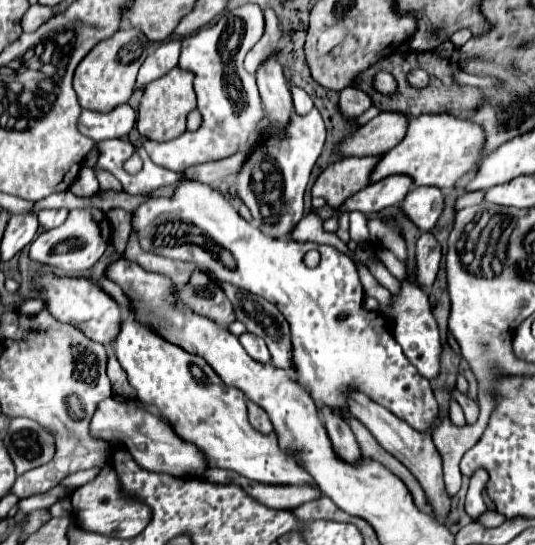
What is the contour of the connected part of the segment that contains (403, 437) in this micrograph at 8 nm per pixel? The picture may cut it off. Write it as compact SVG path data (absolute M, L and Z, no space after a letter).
M350 393L348 405L350 405L350 413L368 427L368 431L376 437L376 441L414 473L414 477L420 481L422 489L426 491L426 497L428 497L430 505L436 511L436 517L444 519L448 515L448 511L450 511L450 497L444 491L442 457L440 457L440 453L438 453L438 449L436 449L436 445L432 441L432 433L420 433L420 431L412 429L410 425L406 425L406 421L398 419L394 413L390 413L388 409L384 409L378 403L374 403L372 399L368 399L362 393Z

